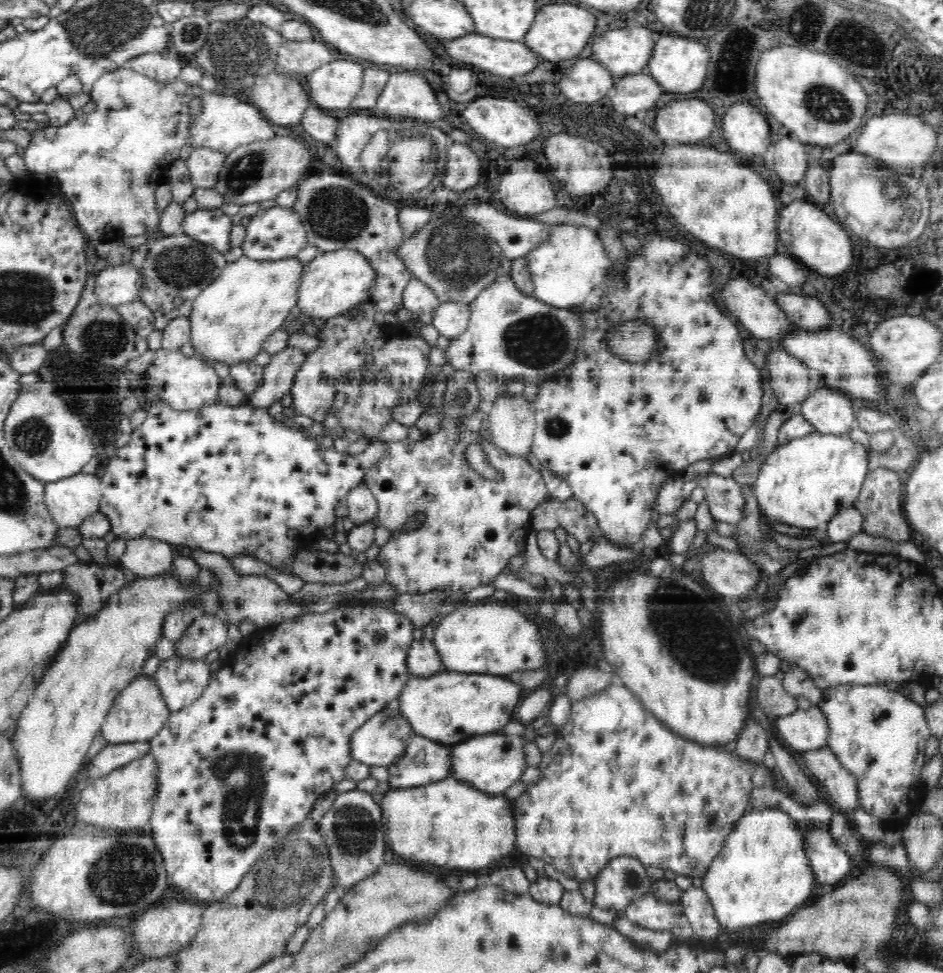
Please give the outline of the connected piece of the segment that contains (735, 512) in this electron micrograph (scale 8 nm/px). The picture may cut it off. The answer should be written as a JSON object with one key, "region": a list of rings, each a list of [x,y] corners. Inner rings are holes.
{"region":[[[713,473],[696,476],[705,491],[709,511],[717,522],[738,524],[744,516],[745,501],[743,489],[732,477],[718,476]]]}

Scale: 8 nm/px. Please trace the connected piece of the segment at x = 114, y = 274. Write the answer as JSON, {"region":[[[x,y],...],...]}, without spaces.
{"region":[[[130,261],[106,266],[94,275],[98,303],[120,306],[126,302],[140,301],[144,278]]]}

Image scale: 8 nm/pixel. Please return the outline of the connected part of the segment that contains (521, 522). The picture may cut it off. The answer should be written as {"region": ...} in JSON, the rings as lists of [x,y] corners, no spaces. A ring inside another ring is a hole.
{"region":[[[455,370],[454,374],[448,377],[443,399],[445,415],[442,416],[438,432],[424,435],[421,441],[411,441],[408,438],[387,442],[386,455],[382,460],[378,460],[378,464],[366,469],[363,480],[374,493],[377,502],[375,526],[379,523],[392,532],[375,560],[388,572],[387,579],[394,585],[394,593],[414,594],[440,589],[446,593],[444,600],[447,601],[452,593],[460,594],[464,591],[466,594],[476,586],[490,583],[514,556],[525,551],[526,537],[533,530],[533,510],[540,503],[550,500],[542,475],[532,467],[528,459],[505,454],[485,435],[470,431],[460,424],[462,416],[480,407],[480,393],[476,389],[474,375],[468,371]],[[460,390],[466,390],[468,394],[468,402],[463,406],[456,403],[456,394]],[[472,444],[479,444],[484,448],[487,461],[502,473],[502,480],[486,479],[470,467],[465,453],[467,447]],[[416,514],[422,514],[422,524],[416,530],[404,529],[410,518],[414,518]]]}

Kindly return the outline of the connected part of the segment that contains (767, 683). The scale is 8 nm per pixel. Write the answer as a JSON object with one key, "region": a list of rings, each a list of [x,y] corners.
{"region":[[[781,675],[763,676],[758,682],[758,702],[770,718],[783,717],[797,709],[797,698],[785,692]]]}

